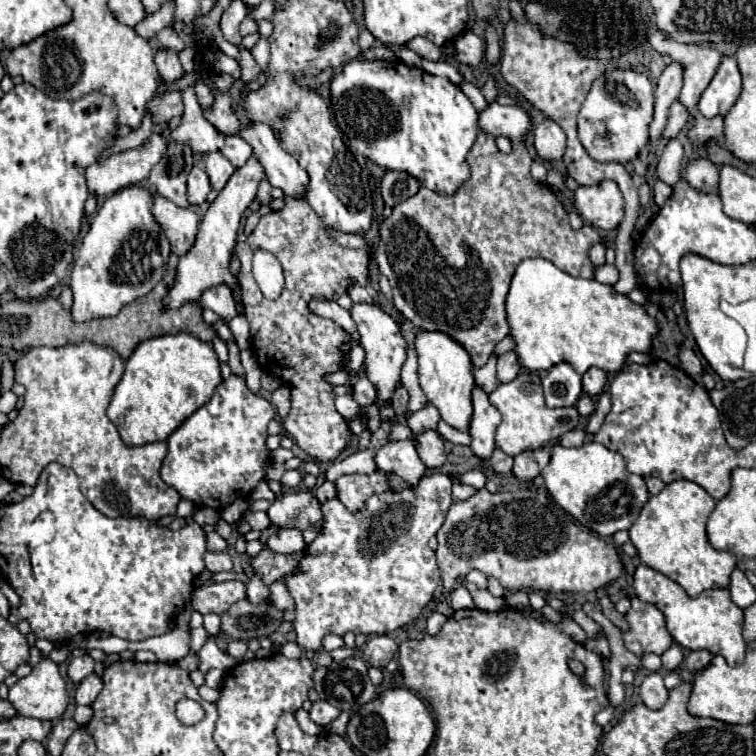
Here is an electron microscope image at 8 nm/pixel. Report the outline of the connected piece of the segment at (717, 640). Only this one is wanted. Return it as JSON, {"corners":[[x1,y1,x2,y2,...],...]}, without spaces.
{"corners":[[643,563,635,571,633,589,641,601,653,603,655,607,659,607,663,611,667,629,669,629,673,641,677,641,681,647,691,649,691,651,707,649,713,655,725,657,725,661,729,665,741,665,741,661,745,659,747,645,741,635,745,615,743,615,743,609,733,603,727,589,709,589,709,591,701,593,699,597,691,599,681,585,677,585,663,573,659,573]]}

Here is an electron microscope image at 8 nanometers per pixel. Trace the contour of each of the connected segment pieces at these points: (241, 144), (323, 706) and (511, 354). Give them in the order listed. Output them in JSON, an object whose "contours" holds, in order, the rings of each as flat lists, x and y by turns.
{"contours":[[[229,135,229,137,225,137,223,155,225,155,235,167,241,167,241,165,245,165,245,161,253,155,253,149,251,149,241,137]],[[315,701,313,703,313,707,311,707,311,711,309,711,309,717,311,717,311,721,313,723,317,723,319,727,325,727,325,725,329,725,337,715,339,715,341,711,337,709,337,707,333,707,333,705,329,705,327,701]],[[507,351,503,355,499,355,499,361,497,361,497,379,501,383,509,383,513,381,521,371,521,363,519,363,519,357,515,351]]]}

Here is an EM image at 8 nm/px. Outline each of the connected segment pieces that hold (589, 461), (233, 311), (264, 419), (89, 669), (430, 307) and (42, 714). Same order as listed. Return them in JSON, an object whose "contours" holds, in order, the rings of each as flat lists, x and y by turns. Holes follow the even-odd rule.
{"contours":[[[595,441,577,449,567,449,561,445,553,447,551,461,541,475,555,503,601,537,611,537,621,529,629,529,639,517,645,501,649,501,645,479,629,473,621,455]],[[215,285,213,289,205,289,205,293,199,299,203,307,215,311,225,321,229,321,233,315,237,315,237,307,233,301,233,293,227,285]],[[231,375,227,381,223,381,213,399,205,403,201,409,197,409,177,431,171,433,167,439,169,453,161,467,161,479,175,487,177,493,201,507,211,507,215,511,223,511,227,505,231,505,237,497,247,497,257,487,257,483,265,477,265,469,269,465,269,451,265,447,267,441,267,425,271,419,275,419,275,407,261,395,255,395,247,389,245,379]],[[87,655,73,657,69,661,69,667,67,667,67,677,73,683,81,683,89,673,93,673,93,665,95,665,95,661,91,657,87,657]],[[479,133,467,155,467,163,471,179,455,195,445,197,421,187,417,195,393,207,393,213,383,219,379,233,387,245,385,253,393,271,391,287,395,309,417,329,449,333,453,341,465,345,465,351,473,361,473,369,479,369,487,363,495,345,509,335,509,323,505,321,505,297,515,267,523,259,541,257,569,275,593,279,595,267,589,259,589,249,597,245,601,237,589,223,579,231,569,227,567,211,553,191,547,185,533,181,529,171,533,159,521,141,513,141,511,153,501,153,491,137],[419,229,425,233,427,239,423,241,427,243,419,243]],[[43,657,27,677,9,687,9,701,23,717,59,719,69,703,69,695,57,663]]]}

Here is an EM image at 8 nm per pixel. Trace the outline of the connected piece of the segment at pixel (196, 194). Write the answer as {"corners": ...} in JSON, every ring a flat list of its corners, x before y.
{"corners":[[193,167,187,181,187,199,191,205,201,205,207,199,207,193,211,191,211,183,207,173,201,167]]}

